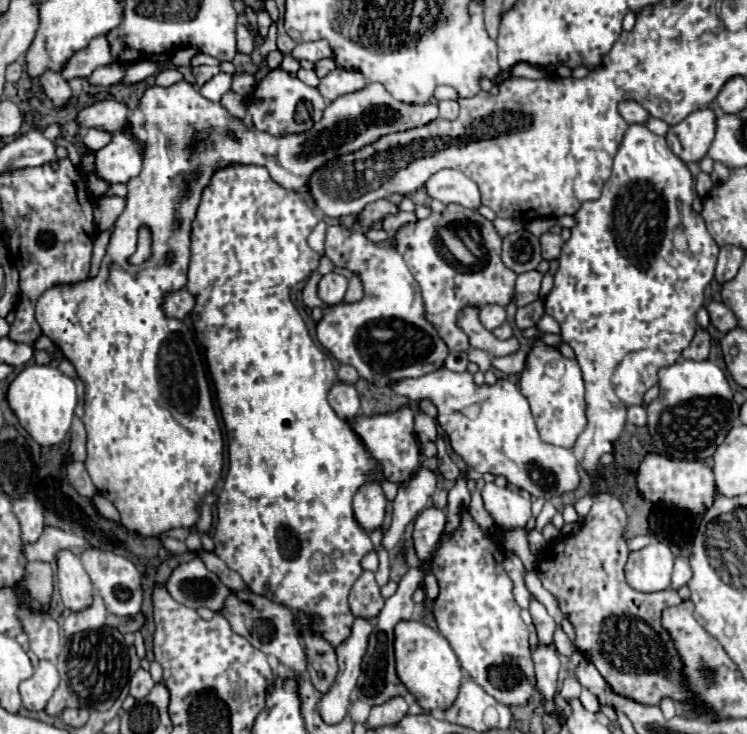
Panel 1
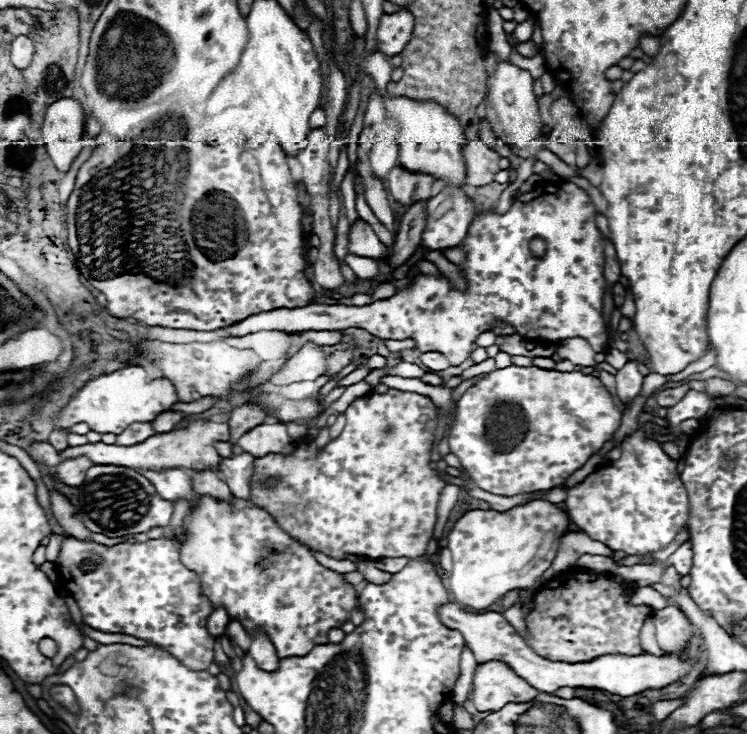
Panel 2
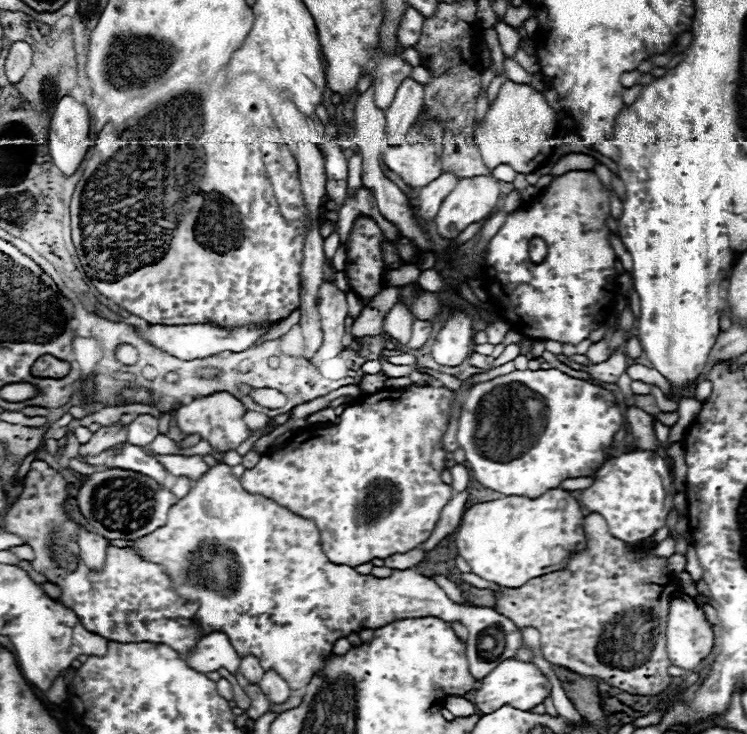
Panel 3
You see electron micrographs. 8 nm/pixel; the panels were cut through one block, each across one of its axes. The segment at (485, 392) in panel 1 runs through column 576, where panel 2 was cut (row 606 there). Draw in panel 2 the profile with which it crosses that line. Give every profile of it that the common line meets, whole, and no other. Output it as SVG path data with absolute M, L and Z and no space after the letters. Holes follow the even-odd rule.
M532 500L528 504L514 506L506 512L496 512L496 510L470 510L466 512L452 532L448 534L448 548L452 552L452 572L450 572L450 592L454 596L454 602L462 604L460 608L466 610L484 610L492 602L500 600L508 590L514 588L528 588L540 586L540 576L550 568L550 564L556 558L558 552L558 542L566 534L570 524L570 518L564 510L560 510L556 504L546 502L546 500Z

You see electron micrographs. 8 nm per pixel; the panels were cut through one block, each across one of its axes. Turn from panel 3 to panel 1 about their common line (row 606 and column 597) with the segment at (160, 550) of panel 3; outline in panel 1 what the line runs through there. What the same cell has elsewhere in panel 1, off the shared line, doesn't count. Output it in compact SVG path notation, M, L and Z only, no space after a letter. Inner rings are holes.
M632 124L622 140L620 150L614 156L614 166L612 166L612 176L606 180L604 188L602 188L602 196L598 200L592 202L584 202L582 208L576 212L576 220L578 224L572 228L572 238L564 244L562 254L560 254L560 266L558 272L554 276L554 288L550 292L550 296L546 298L546 314L556 318L560 328L562 328L562 340L566 344L572 346L572 350L576 352L576 360L582 368L582 378L586 382L586 404L588 404L588 426L586 430L578 436L572 452L578 458L578 464L582 466L584 472L590 474L592 484L596 486L598 480L598 470L600 470L600 456L606 452L612 452L612 444L614 440L618 440L618 436L624 430L626 424L626 410L628 406L634 404L642 404L644 392L648 388L652 388L658 382L658 370L662 366L670 366L674 364L682 350L690 344L694 332L696 332L696 312L702 308L704 302L704 288L712 282L714 278L714 266L716 266L716 258L718 258L718 244L712 240L712 236L706 230L706 224L702 220L702 216L698 212L692 210L692 200L694 200L694 190L692 190L692 174L688 170L688 164L682 162L666 144L664 136L656 136L654 132L650 132L646 126L642 124ZM676 230L684 230L684 236L688 238L688 246L686 250L678 250L674 244L674 234Z

